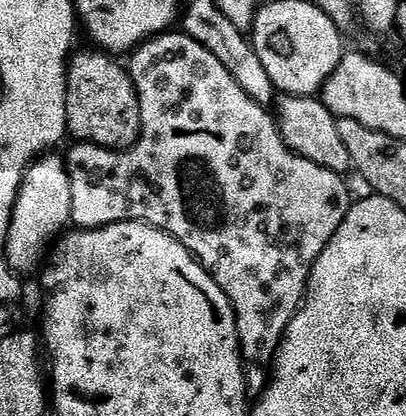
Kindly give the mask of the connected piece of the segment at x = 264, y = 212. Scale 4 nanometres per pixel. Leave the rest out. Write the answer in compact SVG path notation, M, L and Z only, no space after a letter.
M172 30L167 34L153 36L151 40L145 40L139 48L131 53L130 71L132 81L138 94L140 113L142 114L142 126L140 127L140 141L132 148L113 150L111 148L99 148L97 144L73 143L72 149L66 155L68 173L70 174L70 198L72 199L72 224L77 229L101 228L107 224L117 224L127 220L141 220L143 224L152 224L155 228L161 228L168 232L175 240L182 242L186 250L190 250L197 262L204 267L222 286L222 290L230 298L232 309L236 312L236 329L240 335L240 355L244 365L244 383L247 384L249 393L259 394L268 387L270 379L269 365L275 361L276 352L280 349L280 340L288 323L296 316L302 307L302 301L306 296L308 287L308 275L312 273L314 262L322 250L334 238L338 226L346 218L350 207L348 200L348 188L344 185L345 177L338 172L331 172L306 158L302 158L296 152L292 152L286 146L286 142L280 136L279 127L273 113L263 104L252 100L251 96L242 90L242 86L231 76L218 58L214 56L204 45L200 45L194 38L185 35L183 31Z

